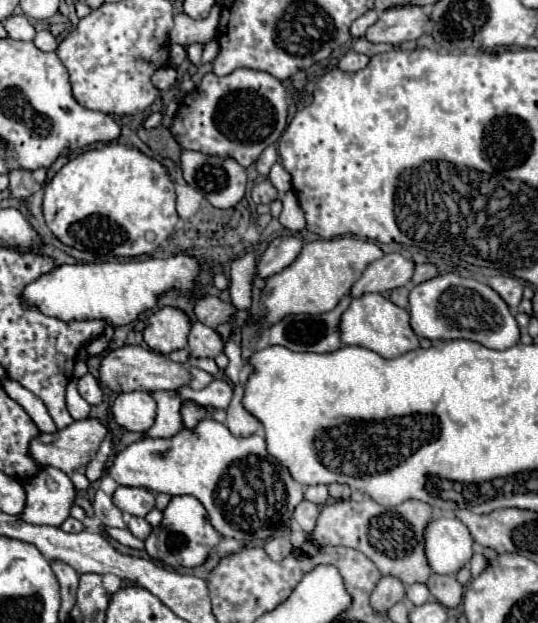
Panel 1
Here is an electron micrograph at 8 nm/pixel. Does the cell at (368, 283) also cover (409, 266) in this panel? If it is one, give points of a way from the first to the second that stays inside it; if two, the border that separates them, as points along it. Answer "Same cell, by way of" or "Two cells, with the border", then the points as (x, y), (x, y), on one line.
Same cell, by way of (388, 273)

